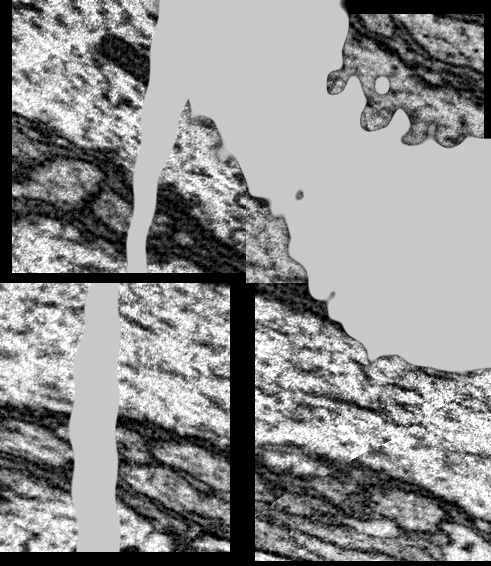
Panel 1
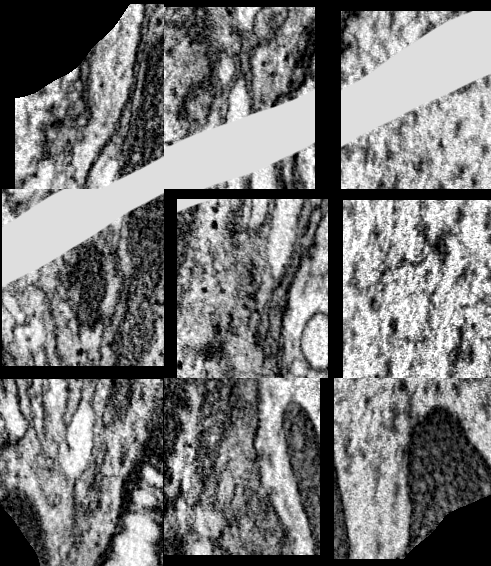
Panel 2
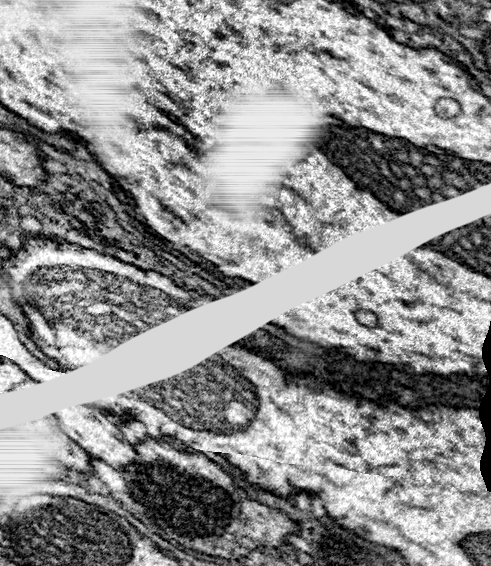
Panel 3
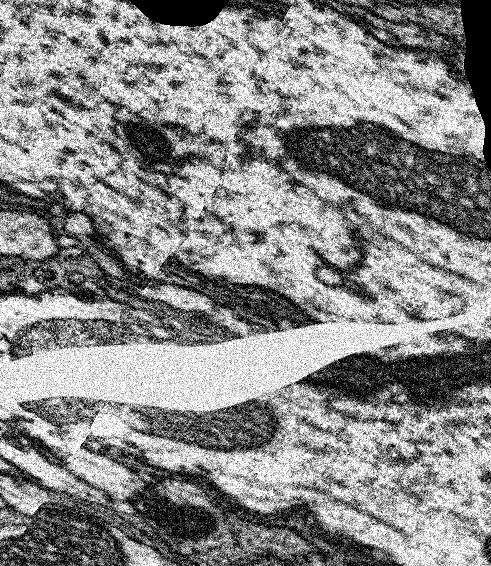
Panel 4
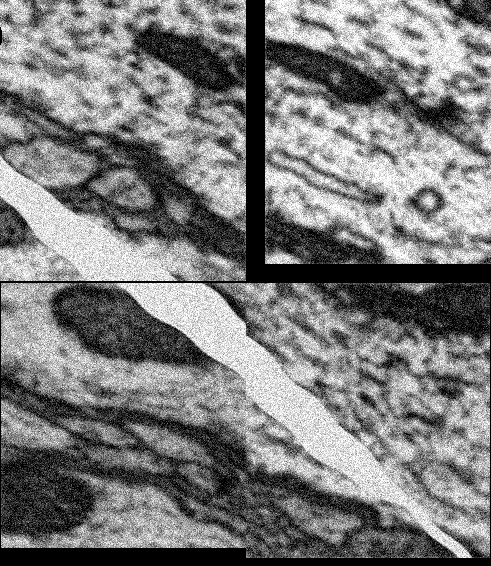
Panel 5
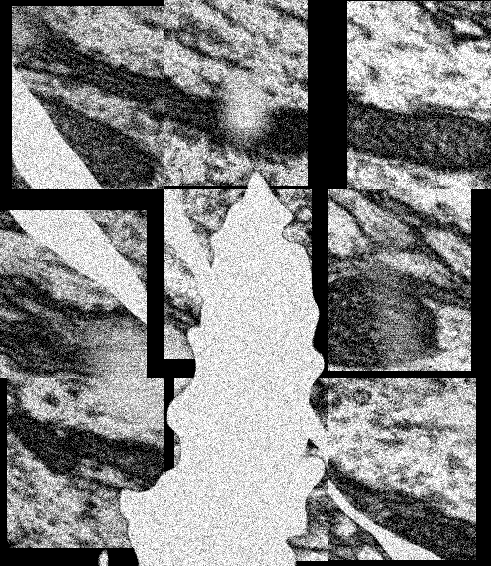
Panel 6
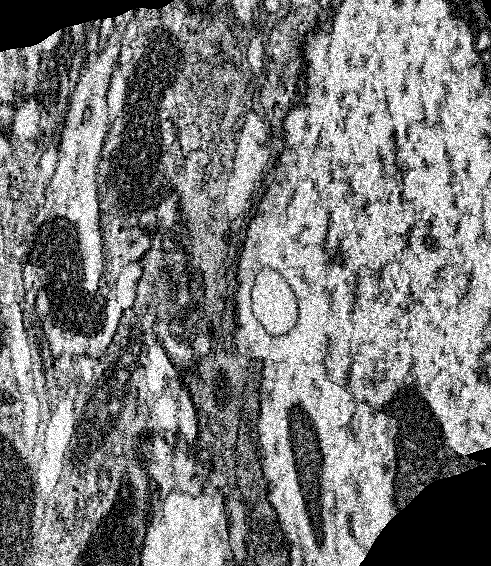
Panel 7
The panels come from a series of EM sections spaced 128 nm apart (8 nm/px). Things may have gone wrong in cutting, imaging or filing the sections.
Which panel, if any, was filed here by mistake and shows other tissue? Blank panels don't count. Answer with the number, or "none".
none

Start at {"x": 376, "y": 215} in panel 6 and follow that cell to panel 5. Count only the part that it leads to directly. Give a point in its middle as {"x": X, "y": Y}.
{"x": 97, "y": 432}

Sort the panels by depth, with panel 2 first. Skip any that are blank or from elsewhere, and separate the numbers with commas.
2, 7, 3, 4, 6, 5, 1

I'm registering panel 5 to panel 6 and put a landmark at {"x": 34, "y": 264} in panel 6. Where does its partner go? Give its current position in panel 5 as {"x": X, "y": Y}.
{"x": 209, "y": 409}

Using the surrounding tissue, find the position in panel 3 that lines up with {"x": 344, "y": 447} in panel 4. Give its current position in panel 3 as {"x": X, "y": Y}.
{"x": 322, "y": 434}

